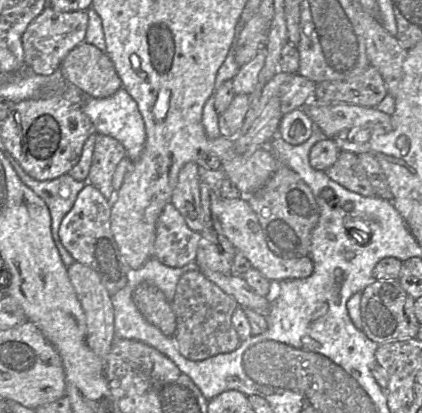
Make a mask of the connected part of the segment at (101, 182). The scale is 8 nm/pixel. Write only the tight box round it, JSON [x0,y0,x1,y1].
[87,134,127,201]

